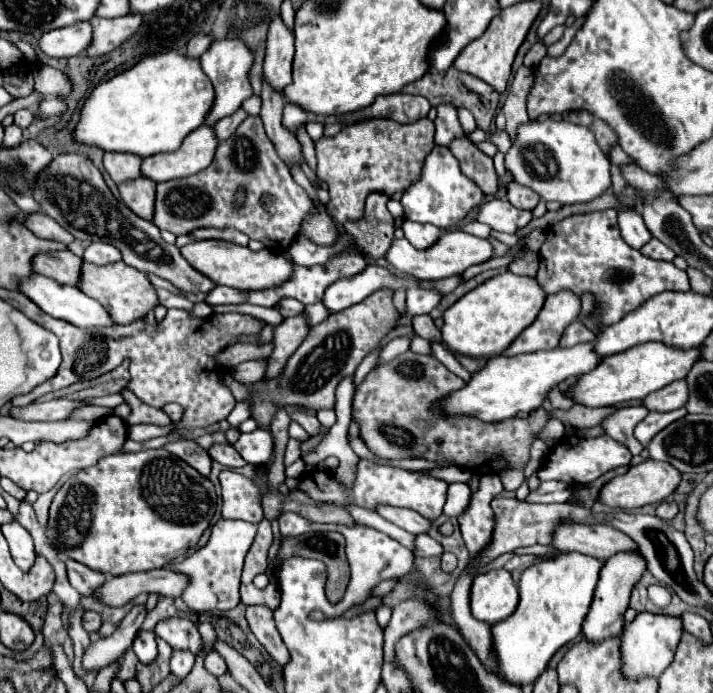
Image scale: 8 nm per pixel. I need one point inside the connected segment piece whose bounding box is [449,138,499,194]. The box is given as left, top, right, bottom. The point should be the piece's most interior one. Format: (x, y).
(478, 166)

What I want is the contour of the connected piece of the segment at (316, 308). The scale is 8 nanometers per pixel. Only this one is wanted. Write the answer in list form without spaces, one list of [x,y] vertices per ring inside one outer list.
[[[317,302],[317,304],[313,304],[313,306],[307,306],[305,312],[307,312],[307,316],[309,316],[311,326],[315,326],[315,324],[319,324],[323,318],[329,318],[329,316],[331,316],[331,310],[329,310],[323,302]]]

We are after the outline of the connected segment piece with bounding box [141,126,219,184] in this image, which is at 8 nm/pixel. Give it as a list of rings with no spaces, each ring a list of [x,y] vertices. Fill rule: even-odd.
[[[199,126],[195,132],[185,136],[179,150],[145,158],[141,164],[141,174],[157,184],[197,174],[211,164],[217,144],[219,140],[215,140],[213,128]]]

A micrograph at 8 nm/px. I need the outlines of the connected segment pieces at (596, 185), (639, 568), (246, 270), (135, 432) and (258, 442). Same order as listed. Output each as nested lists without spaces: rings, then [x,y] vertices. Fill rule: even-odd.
[[[543,120],[543,122],[529,122],[519,126],[517,142],[505,154],[505,168],[513,172],[515,180],[531,190],[535,190],[545,200],[555,200],[561,204],[579,204],[591,202],[599,198],[603,192],[611,188],[611,162],[597,144],[593,132],[585,126],[571,124],[565,120]],[[543,144],[549,150],[551,158],[557,164],[557,172],[553,176],[541,176],[527,160],[527,150]]]
[[[629,552],[629,554],[619,554],[613,556],[611,560],[607,560],[599,572],[599,582],[595,588],[595,596],[589,608],[589,614],[583,622],[583,630],[581,636],[587,638],[587,642],[601,642],[607,638],[615,638],[621,634],[625,620],[623,614],[629,606],[629,596],[631,596],[631,588],[633,584],[643,576],[645,572],[645,560],[639,552]]]
[[[223,240],[191,242],[181,248],[181,256],[191,266],[195,266],[197,272],[209,276],[209,280],[213,280],[215,284],[231,288],[271,288],[271,284],[281,284],[281,280],[287,280],[287,276],[291,274],[291,264],[283,258],[283,254],[269,252],[267,248],[253,252],[249,248]]]
[[[137,424],[137,426],[129,426],[129,438],[137,440],[137,442],[145,442],[149,438],[169,434],[173,428],[175,428],[175,424],[169,424],[167,428],[159,428],[159,426],[153,426],[153,424]]]
[[[257,428],[251,434],[241,434],[233,446],[249,464],[261,466],[261,464],[267,464],[271,460],[273,434],[269,430]]]

